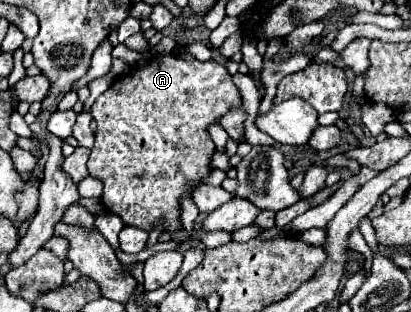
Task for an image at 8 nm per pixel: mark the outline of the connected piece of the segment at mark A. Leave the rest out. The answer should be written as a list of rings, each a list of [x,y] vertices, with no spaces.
[[[167,54],[167,56],[153,56],[149,60],[147,66],[143,68],[131,68],[125,76],[119,76],[115,78],[115,82],[111,84],[111,88],[107,92],[103,92],[95,104],[91,106],[91,116],[93,120],[97,122],[97,130],[95,130],[95,146],[91,148],[91,156],[89,156],[89,162],[87,162],[87,168],[89,168],[89,174],[99,178],[103,182],[103,194],[101,194],[101,204],[105,206],[107,212],[111,214],[117,214],[125,224],[129,226],[139,226],[143,230],[151,230],[151,226],[161,220],[165,224],[165,230],[167,232],[177,232],[181,230],[181,204],[179,204],[179,198],[183,192],[189,192],[199,186],[199,180],[205,178],[209,174],[209,162],[211,162],[211,156],[215,152],[215,144],[213,140],[209,138],[207,134],[207,126],[215,120],[219,120],[225,112],[229,112],[231,108],[235,106],[241,106],[241,94],[237,90],[237,86],[233,84],[231,80],[231,74],[225,70],[225,66],[209,60],[209,62],[199,62],[195,60],[191,54],[187,56],[173,56],[173,54]]]

